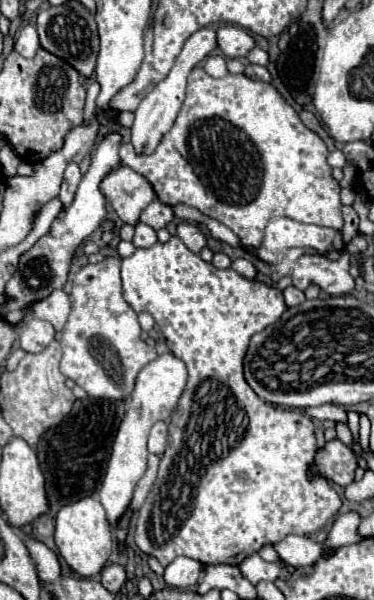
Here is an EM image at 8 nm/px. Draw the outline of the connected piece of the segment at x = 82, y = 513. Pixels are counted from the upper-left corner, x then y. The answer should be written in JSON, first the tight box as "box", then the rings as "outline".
{"box":[55,497,113,577],"outline":[[[85,497],[71,505],[65,505],[57,513],[55,543],[57,543],[59,555],[67,561],[67,565],[73,571],[77,571],[83,577],[99,575],[113,551],[113,537],[111,537],[111,529],[109,529],[103,505],[93,497]]]}

